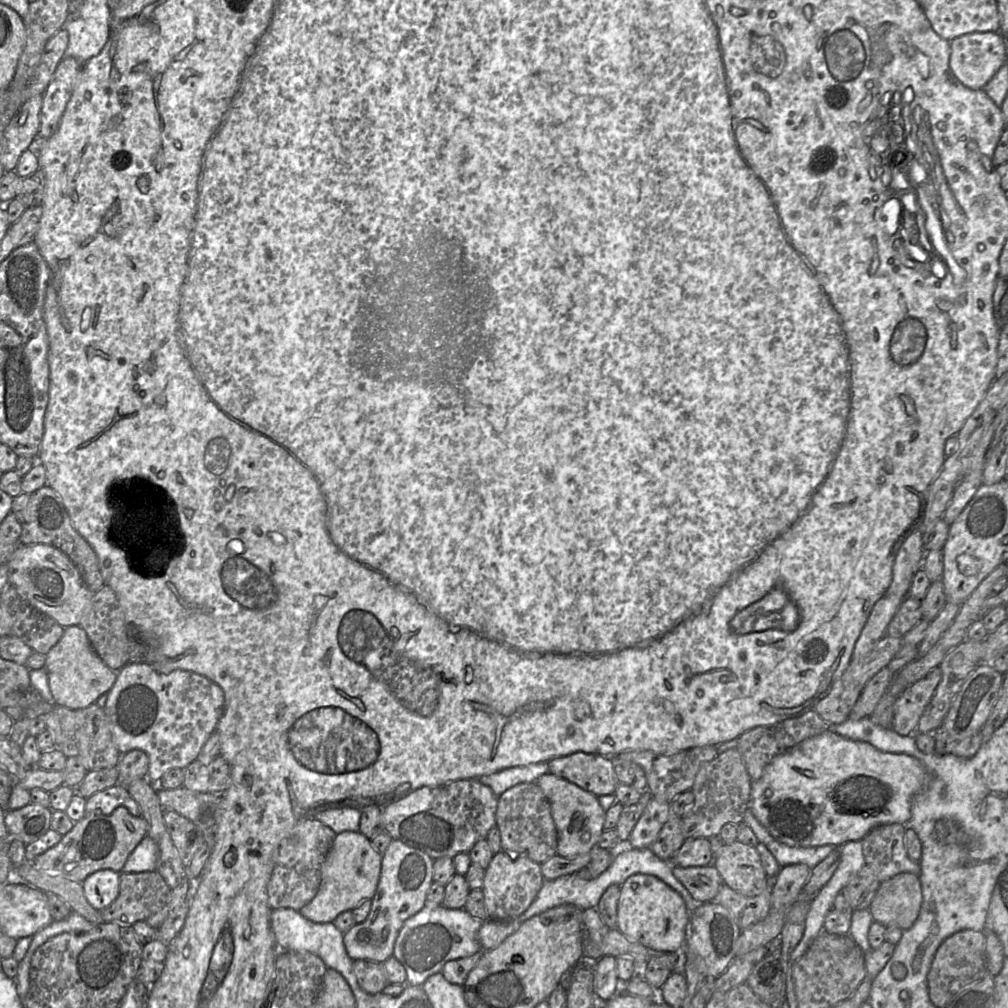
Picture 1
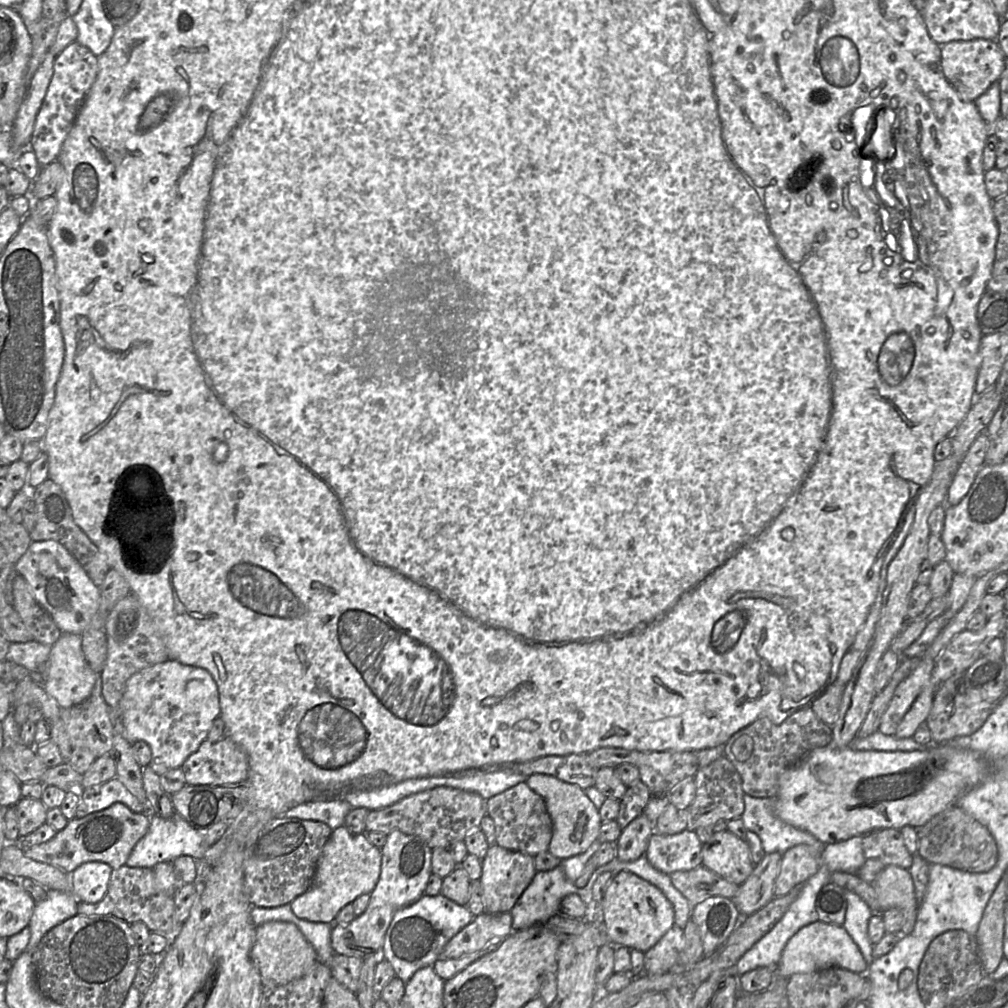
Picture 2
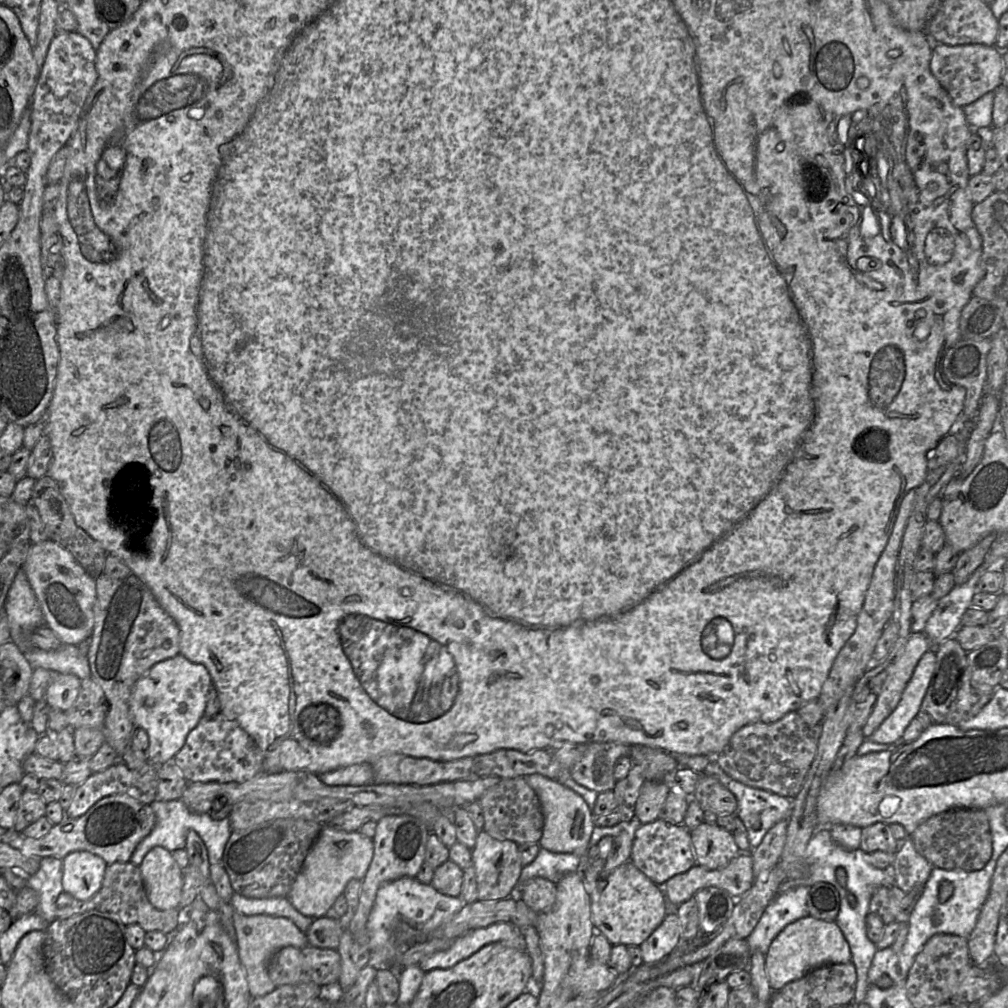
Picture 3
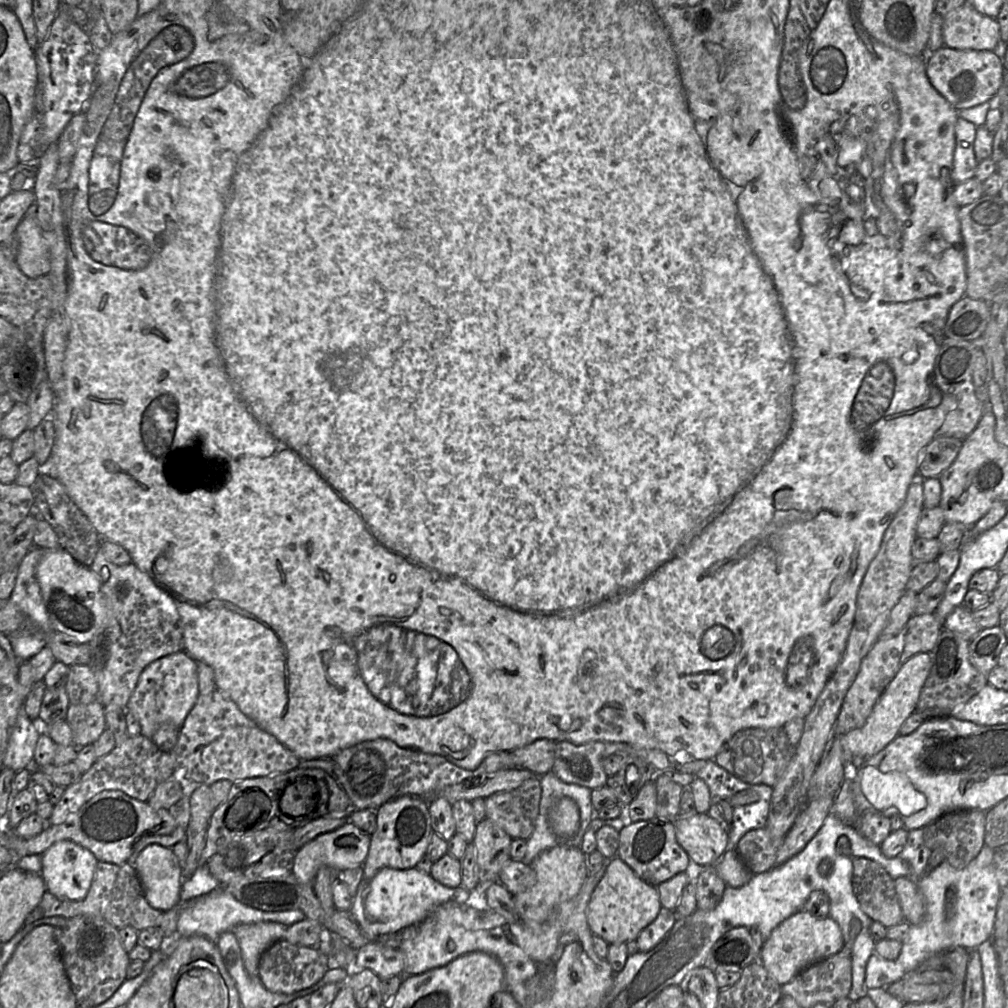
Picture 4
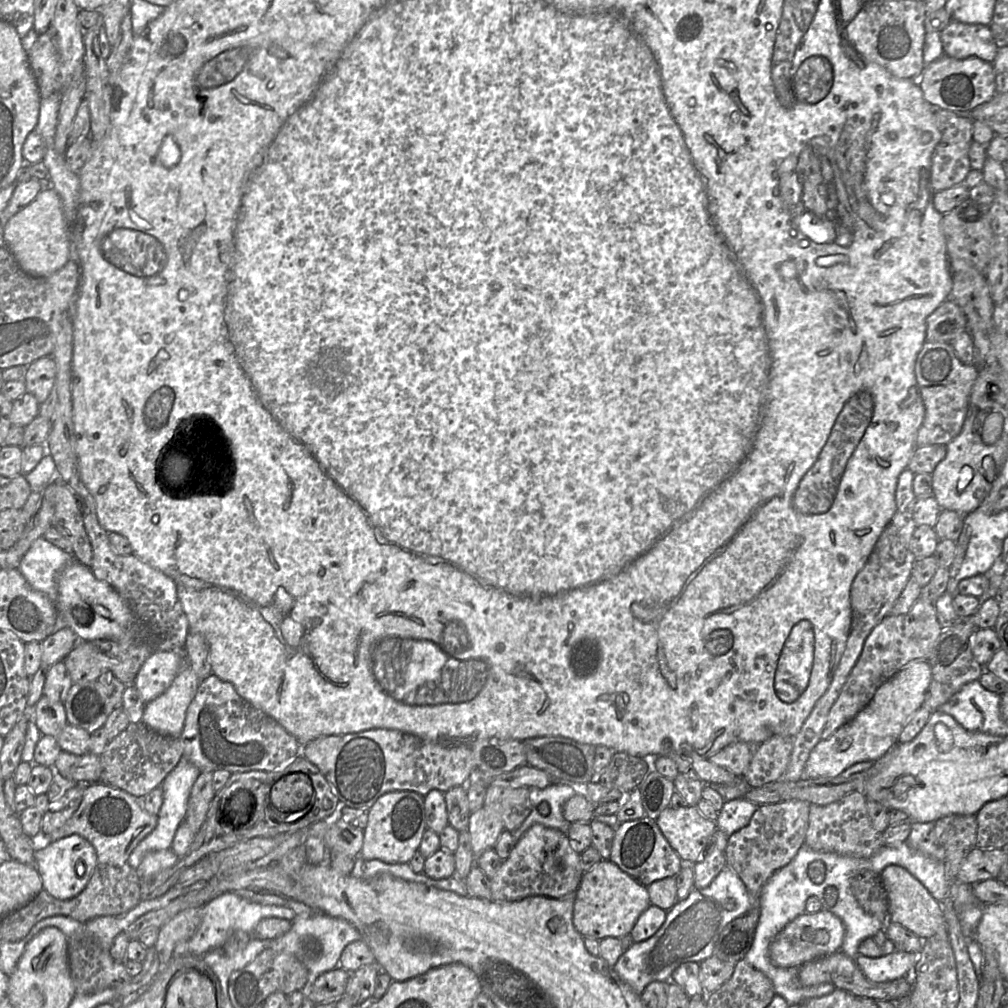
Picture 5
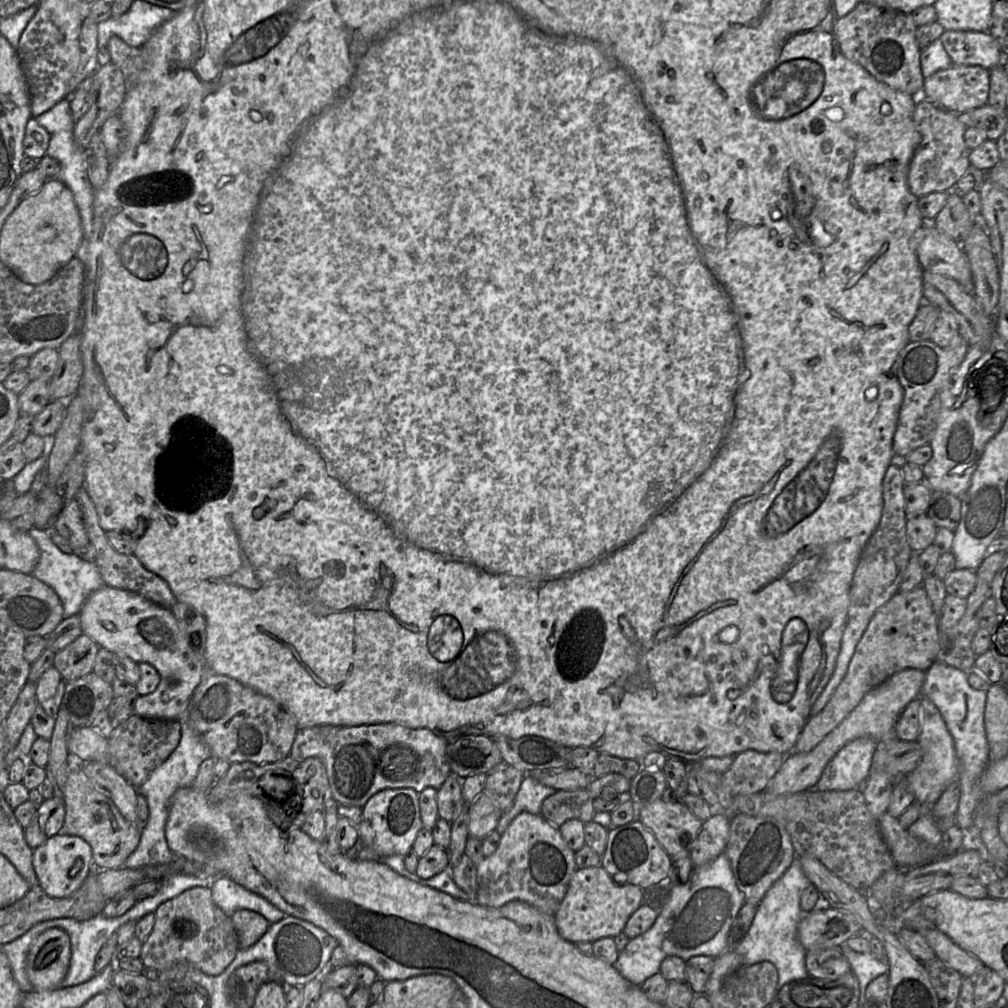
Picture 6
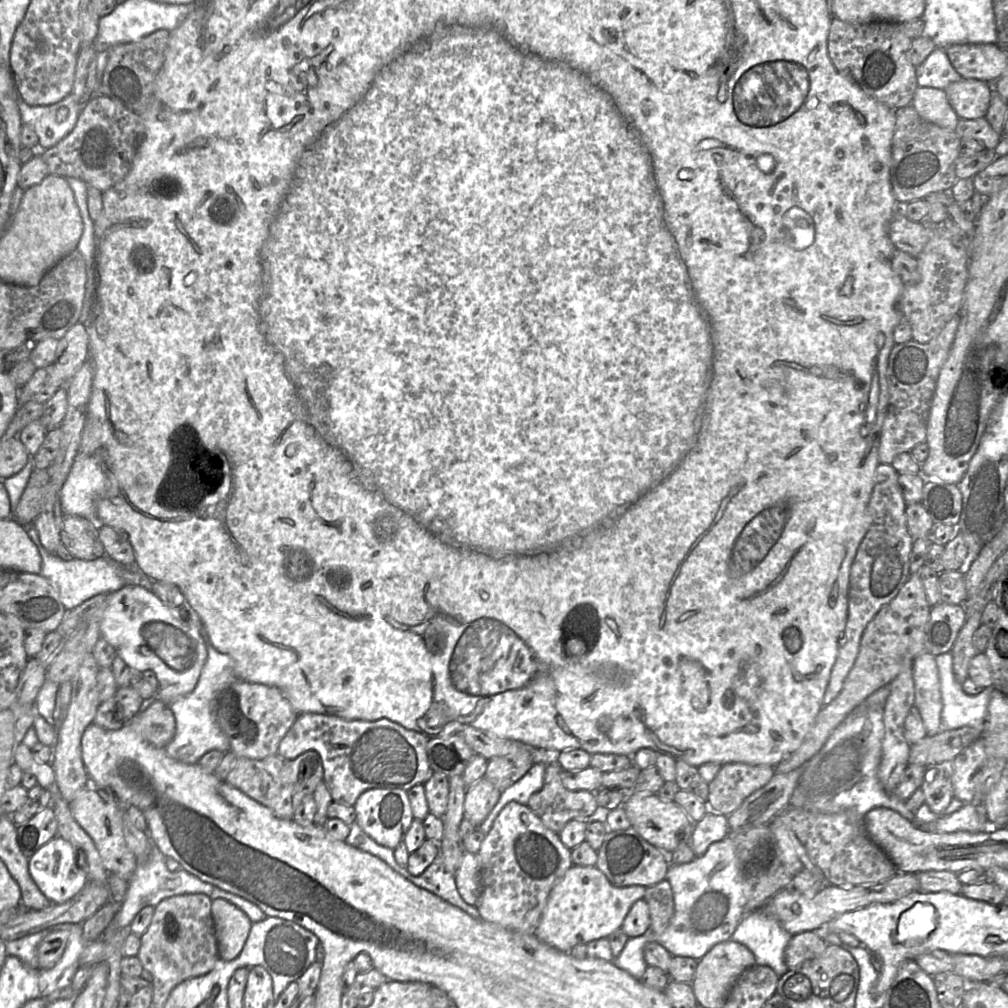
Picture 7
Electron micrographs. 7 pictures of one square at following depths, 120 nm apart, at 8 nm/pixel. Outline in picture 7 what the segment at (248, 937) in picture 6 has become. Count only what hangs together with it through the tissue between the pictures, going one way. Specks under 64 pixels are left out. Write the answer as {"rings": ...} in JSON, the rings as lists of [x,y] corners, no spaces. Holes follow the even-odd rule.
{"rings":[[[214,899],[211,913],[218,941],[219,959],[235,959],[242,951],[252,921],[241,909],[225,899]]]}

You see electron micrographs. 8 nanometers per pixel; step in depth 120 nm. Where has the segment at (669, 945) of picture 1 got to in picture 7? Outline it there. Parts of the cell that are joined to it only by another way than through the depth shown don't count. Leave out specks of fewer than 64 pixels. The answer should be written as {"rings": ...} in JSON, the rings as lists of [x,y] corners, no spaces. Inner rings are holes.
{"rings":[[[572,865],[551,889],[534,935],[562,952],[578,944],[607,938],[620,929],[632,905],[644,897],[646,888],[616,887],[596,866]]]}

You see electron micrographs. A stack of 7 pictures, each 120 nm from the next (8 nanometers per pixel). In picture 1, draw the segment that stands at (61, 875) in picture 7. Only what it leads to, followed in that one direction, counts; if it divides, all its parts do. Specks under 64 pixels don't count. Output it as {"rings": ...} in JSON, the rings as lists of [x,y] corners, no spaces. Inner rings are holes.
{"rings":[[[112,869],[98,870],[83,882],[85,897],[97,910],[110,906],[119,894],[120,873]]]}

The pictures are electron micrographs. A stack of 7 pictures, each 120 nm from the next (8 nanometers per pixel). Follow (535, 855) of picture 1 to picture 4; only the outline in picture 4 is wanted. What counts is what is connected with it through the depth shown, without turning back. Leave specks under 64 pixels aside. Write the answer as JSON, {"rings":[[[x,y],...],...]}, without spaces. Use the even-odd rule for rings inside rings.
{"rings":[[[533,776],[515,789],[498,792],[485,798],[486,819],[503,829],[512,839],[527,840],[533,833],[541,799],[540,776]]]}

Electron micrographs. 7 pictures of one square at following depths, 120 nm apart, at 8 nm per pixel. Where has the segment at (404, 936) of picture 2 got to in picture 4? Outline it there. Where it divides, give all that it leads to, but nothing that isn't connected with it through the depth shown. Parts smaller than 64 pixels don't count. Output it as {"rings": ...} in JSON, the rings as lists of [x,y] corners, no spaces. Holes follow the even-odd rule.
{"rings":[[[385,867],[371,881],[365,879],[361,881],[349,911],[363,933],[370,940],[376,940],[380,935],[394,933],[411,925],[419,925],[437,907],[448,901],[466,904],[468,900],[476,898],[473,898],[471,891],[462,886],[446,887],[416,868],[398,870]]]}

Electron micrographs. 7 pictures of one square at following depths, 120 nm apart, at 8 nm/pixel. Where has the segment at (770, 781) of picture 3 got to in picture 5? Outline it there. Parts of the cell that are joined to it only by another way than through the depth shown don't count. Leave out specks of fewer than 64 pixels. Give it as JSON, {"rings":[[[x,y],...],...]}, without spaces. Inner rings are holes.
{"rings":[[[742,741],[733,742],[711,755],[708,759],[711,763],[742,777],[751,762],[757,745],[759,744]]]}

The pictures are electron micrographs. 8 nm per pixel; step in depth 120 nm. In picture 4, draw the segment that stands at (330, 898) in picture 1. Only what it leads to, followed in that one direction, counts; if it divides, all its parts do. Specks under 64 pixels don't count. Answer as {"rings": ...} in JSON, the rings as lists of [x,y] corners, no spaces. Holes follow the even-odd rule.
{"rings":[[[348,821],[341,827],[321,834],[298,850],[293,863],[293,873],[302,884],[312,885],[321,866],[329,866],[337,872],[363,866],[371,843],[371,836]]]}

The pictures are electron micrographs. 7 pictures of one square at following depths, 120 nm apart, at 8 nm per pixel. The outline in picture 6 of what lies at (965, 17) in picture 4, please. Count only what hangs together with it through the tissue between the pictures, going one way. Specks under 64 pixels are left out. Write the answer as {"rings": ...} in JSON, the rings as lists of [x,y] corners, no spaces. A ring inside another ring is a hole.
{"rings":[[[945,30],[940,39],[956,66],[981,66],[991,70],[1005,57],[989,32]]]}

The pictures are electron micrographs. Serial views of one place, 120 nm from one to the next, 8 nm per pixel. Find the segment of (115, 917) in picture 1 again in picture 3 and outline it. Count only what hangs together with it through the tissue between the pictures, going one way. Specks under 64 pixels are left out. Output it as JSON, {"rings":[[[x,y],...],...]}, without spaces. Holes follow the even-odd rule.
{"rings":[[[130,862],[107,864],[100,889],[88,900],[78,900],[64,891],[57,897],[57,919],[69,918],[88,911],[109,912],[118,916],[126,926],[138,924],[146,932],[155,930],[166,935],[174,934],[182,925],[181,909],[159,910],[150,903],[140,868]]]}

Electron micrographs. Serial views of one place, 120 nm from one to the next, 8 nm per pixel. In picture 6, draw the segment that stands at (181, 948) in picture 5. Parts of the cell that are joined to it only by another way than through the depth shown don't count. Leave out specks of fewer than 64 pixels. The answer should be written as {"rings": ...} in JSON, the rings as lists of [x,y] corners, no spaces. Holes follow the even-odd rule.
{"rings":[[[226,876],[215,878],[211,889],[213,902],[228,915],[240,909],[251,910],[261,914],[271,924],[286,916],[267,899],[247,890]]]}

